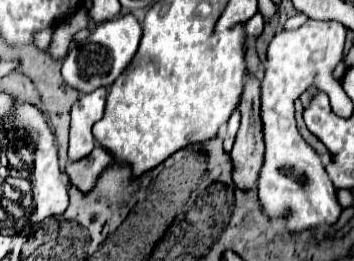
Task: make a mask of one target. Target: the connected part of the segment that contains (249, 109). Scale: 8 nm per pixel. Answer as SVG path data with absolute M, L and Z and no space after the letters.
M248 73L238 105L238 111L242 115L240 129L230 151L232 181L242 191L256 187L258 169L262 167L262 125L258 119L258 93L260 81Z

